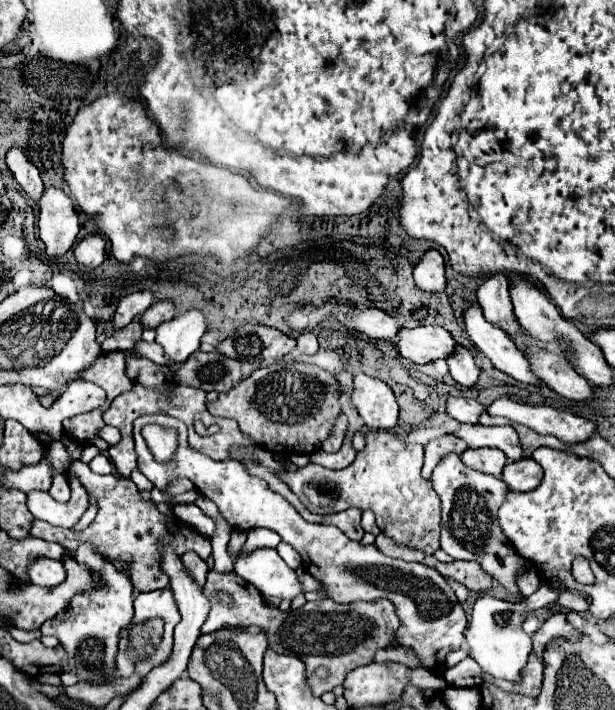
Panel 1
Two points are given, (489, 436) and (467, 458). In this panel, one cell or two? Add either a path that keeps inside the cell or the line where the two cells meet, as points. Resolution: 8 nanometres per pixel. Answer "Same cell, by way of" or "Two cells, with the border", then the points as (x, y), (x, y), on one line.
Two cells, with the border (469, 448), (500, 449), (500, 451), (503, 451), (506, 454), (508, 461)

